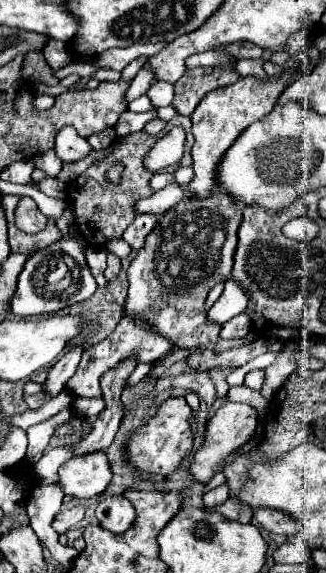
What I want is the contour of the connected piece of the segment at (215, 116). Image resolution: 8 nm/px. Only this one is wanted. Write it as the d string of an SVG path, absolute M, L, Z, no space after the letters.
M294 75L280 77L276 83L262 85L256 77L242 77L238 83L212 91L202 99L202 103L196 107L192 115L192 133L194 133L194 147L192 147L192 169L194 179L186 185L186 191L192 199L208 199L212 191L218 189L218 165L222 163L226 151L232 147L232 143L238 139L238 135L250 127L252 123L266 117L274 105L278 103L278 97L282 95L284 87L294 79Z

